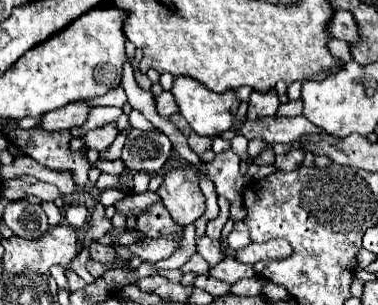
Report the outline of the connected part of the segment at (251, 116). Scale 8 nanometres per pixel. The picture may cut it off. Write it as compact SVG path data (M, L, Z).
M271 90L271 94L255 94L255 92L251 92L247 120L257 120L257 118L273 116L277 106L279 106L279 98L277 98L277 94L273 90Z

